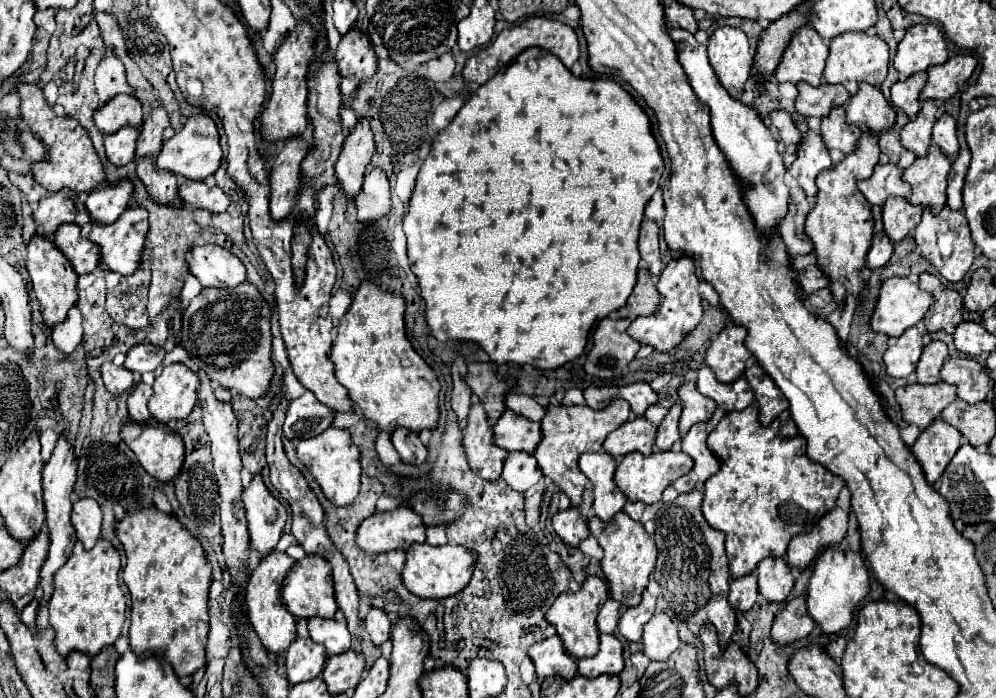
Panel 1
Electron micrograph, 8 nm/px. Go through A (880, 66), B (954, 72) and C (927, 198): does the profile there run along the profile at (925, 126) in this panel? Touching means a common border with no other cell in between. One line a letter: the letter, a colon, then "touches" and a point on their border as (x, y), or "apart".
A: apart
B: touches (931, 99)
C: touches (926, 151)

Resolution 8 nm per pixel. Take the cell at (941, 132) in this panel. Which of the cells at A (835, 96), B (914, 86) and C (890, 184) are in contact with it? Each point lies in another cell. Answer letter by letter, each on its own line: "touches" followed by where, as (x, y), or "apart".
A: apart
B: apart
C: apart

